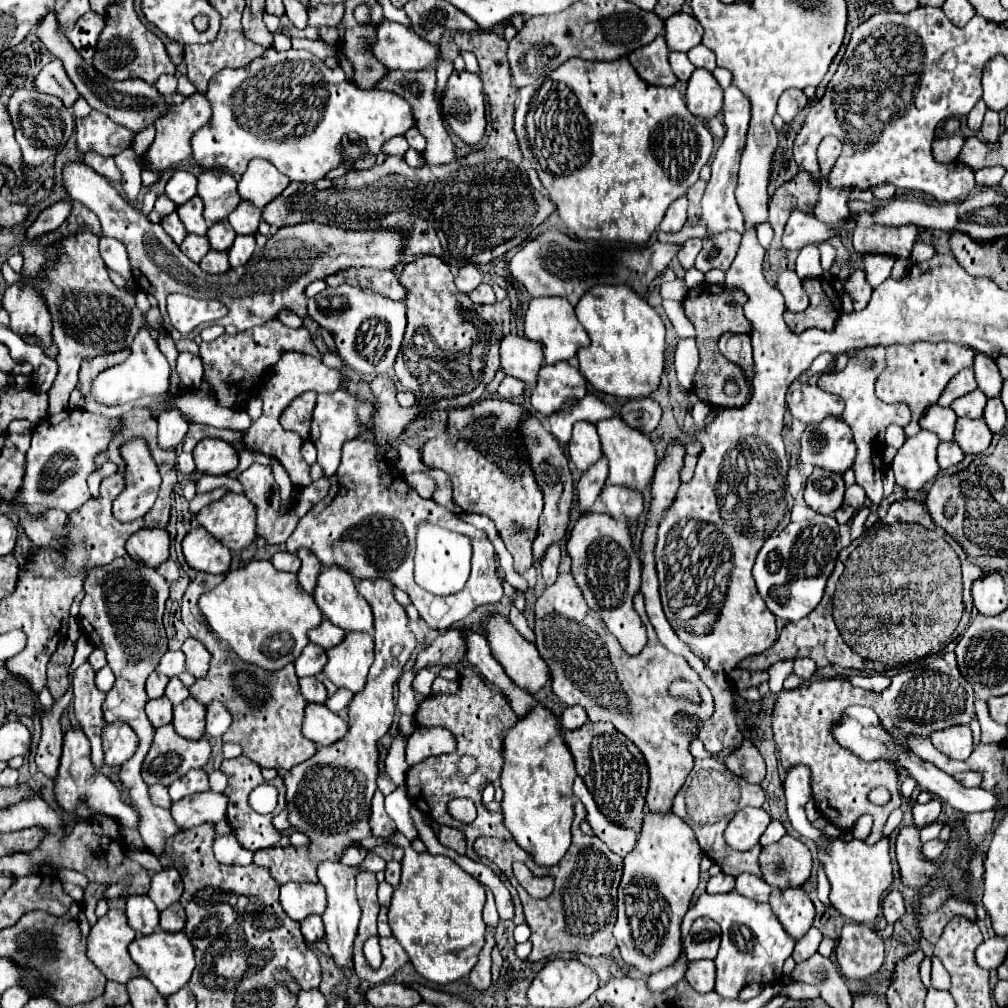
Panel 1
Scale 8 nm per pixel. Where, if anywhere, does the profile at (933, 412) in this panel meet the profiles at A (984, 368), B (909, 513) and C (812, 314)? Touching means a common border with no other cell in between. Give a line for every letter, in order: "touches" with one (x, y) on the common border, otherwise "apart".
A: apart
B: apart
C: apart

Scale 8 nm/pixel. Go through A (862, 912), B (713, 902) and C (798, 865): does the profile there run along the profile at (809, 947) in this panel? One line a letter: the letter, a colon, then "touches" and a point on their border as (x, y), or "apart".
A: apart
B: touches (793, 948)
C: apart

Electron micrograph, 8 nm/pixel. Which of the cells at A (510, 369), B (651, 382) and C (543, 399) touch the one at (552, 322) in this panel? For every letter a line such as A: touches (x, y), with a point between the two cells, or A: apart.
A: touches (538, 343)
B: touches (584, 329)
C: touches (556, 362)

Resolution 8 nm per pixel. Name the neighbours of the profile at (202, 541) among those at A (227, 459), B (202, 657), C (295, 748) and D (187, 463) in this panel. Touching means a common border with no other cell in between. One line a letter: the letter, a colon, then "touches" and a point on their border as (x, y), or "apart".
A: apart
B: apart
C: touches (211, 573)
D: apart

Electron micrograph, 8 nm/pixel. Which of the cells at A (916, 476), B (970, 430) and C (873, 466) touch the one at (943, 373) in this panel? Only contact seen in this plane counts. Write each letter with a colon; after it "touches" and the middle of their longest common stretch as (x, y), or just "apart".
A: touches (914, 434)
B: apart
C: touches (887, 401)

